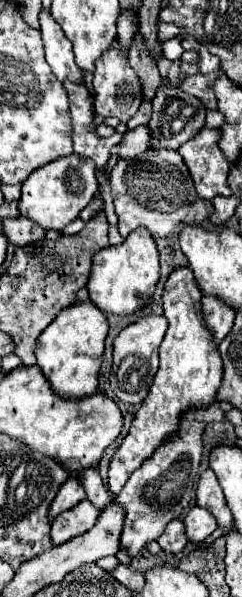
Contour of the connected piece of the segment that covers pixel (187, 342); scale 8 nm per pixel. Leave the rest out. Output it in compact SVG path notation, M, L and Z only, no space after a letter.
M181 266L169 274L163 290L163 310L165 318L169 320L169 330L159 348L161 366L155 374L149 394L145 396L141 408L133 418L129 434L123 438L121 446L111 458L109 490L113 492L113 496L121 492L121 486L127 482L131 472L135 472L155 452L155 448L179 428L181 414L187 408L207 406L215 400L215 394L221 386L223 364L211 330L203 320L201 298L203 292L199 292L193 272L187 266Z

